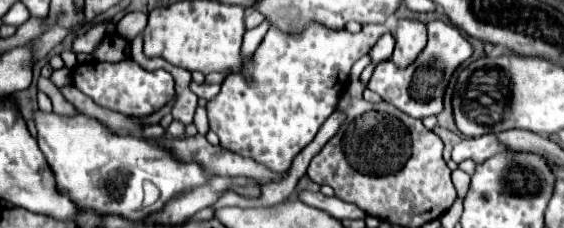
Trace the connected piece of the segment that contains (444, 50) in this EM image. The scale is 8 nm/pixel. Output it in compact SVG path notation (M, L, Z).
M431 21L427 23L427 35L429 35L429 41L425 51L419 55L419 59L415 59L407 67L397 67L391 59L383 61L375 67L373 77L369 81L369 89L379 93L383 101L395 105L397 109L405 111L415 119L439 115L443 111L445 89L455 69L473 55L473 45L455 25L447 25L443 21Z

